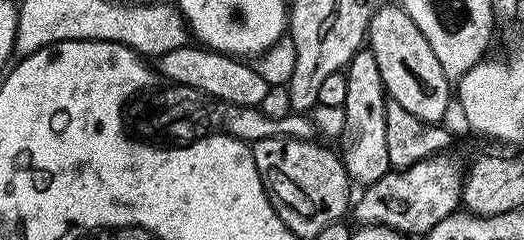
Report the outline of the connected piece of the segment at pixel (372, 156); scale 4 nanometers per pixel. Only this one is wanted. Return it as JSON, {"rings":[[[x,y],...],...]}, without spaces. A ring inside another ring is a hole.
{"rings":[[[362,49],[355,53],[347,70],[347,101],[345,102],[345,124],[339,136],[340,158],[346,173],[354,184],[368,185],[379,181],[391,168],[387,157],[387,137],[385,136],[385,104],[387,96],[383,77],[379,77],[379,65],[372,51]]]}

